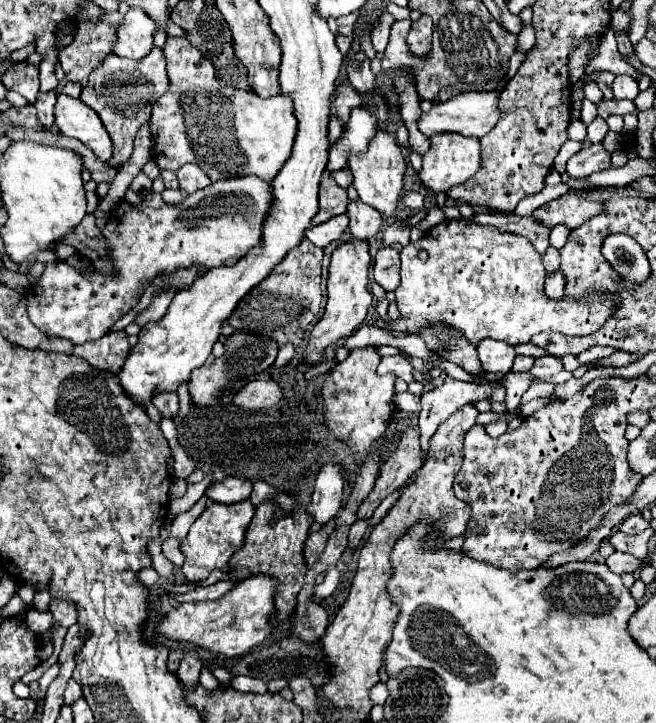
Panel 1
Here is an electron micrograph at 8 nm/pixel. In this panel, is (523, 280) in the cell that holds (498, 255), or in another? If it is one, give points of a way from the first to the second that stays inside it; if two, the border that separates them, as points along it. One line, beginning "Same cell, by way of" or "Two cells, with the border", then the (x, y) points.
Same cell, by way of (508, 270)

